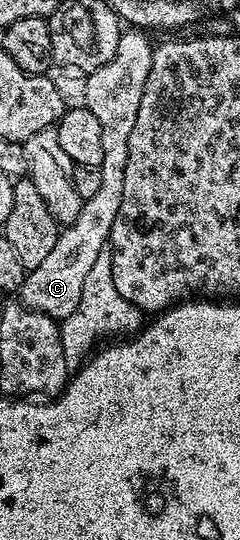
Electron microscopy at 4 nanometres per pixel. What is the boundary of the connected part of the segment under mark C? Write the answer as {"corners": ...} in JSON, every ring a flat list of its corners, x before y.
{"corners":[[124,29,117,40,113,60,86,75,82,101,101,123,101,141,105,148,103,164,99,167,101,188,84,201,77,220,60,229,53,252,49,252,37,268,27,272,27,278,17,292,18,301,24,306,56,320,67,318,80,303,85,276,96,263,101,246,110,239,113,220,117,220,117,208,121,208,125,164,129,164,129,132,133,132,133,124,137,124,137,108,141,108,141,92,145,92,145,80,151,67,153,42,146,36,142,29]]}

